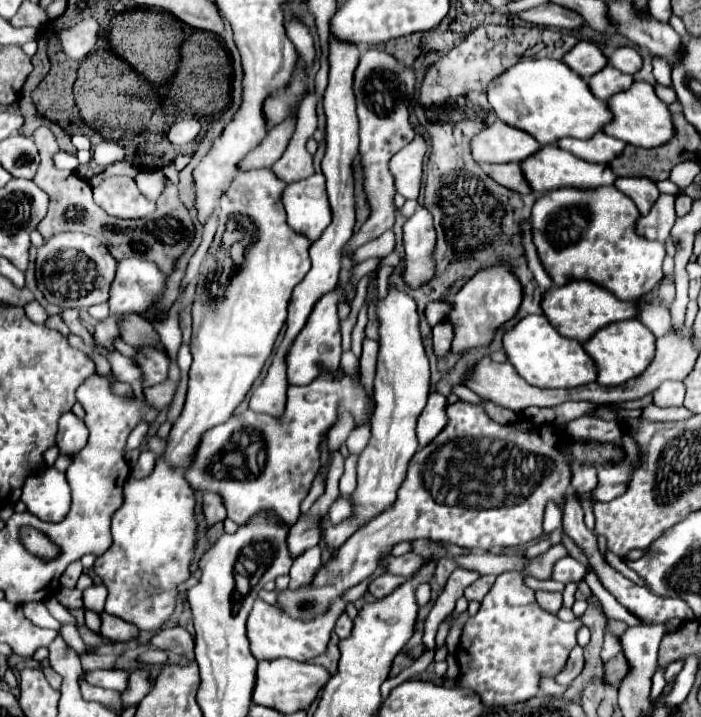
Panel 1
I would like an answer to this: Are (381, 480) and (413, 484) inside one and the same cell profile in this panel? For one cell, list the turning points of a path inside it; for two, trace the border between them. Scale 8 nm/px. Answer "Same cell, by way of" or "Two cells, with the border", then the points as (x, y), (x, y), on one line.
Two cells, with the border (372, 519), (383, 513), (386, 509), (389, 509), (396, 502), (397, 492), (406, 478), (410, 459), (412, 459), (416, 451), (419, 451), (419, 448)

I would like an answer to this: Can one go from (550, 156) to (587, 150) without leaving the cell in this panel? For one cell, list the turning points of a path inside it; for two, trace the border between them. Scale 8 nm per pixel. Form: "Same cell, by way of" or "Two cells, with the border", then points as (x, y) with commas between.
Two cells, with the border (557, 144), (560, 149), (572, 153), (578, 159), (589, 161), (591, 164), (608, 164)

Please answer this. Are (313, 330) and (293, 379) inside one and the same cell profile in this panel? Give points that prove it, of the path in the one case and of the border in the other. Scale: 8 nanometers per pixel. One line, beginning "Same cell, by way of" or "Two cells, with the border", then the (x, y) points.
Same cell, by way of (310, 351), (291, 372)

